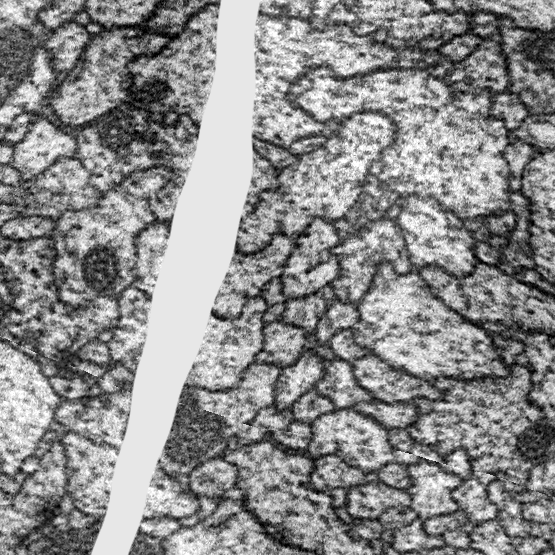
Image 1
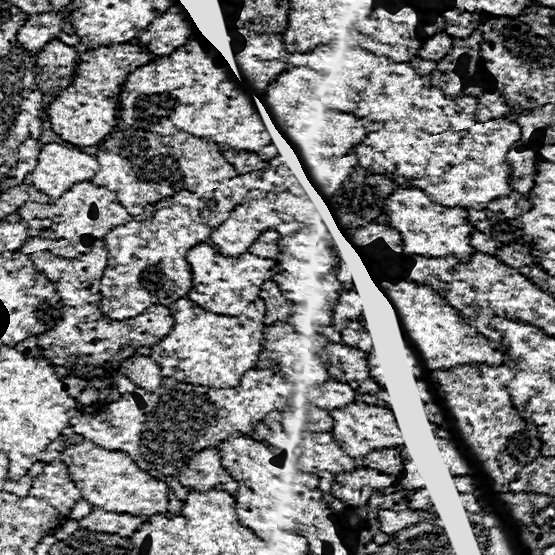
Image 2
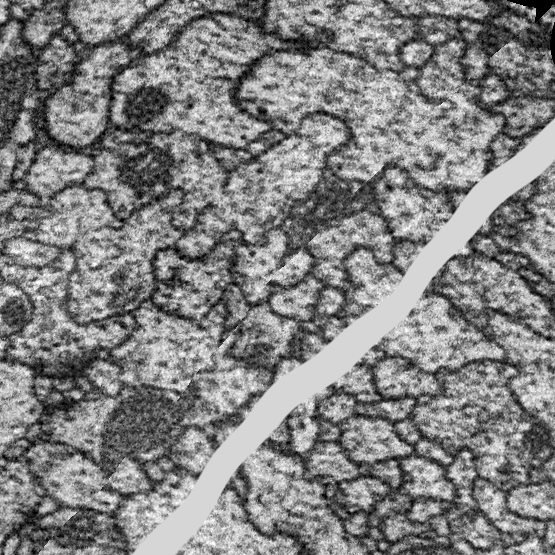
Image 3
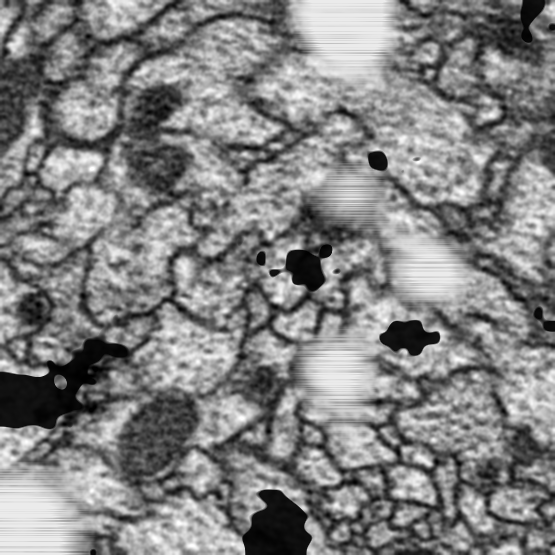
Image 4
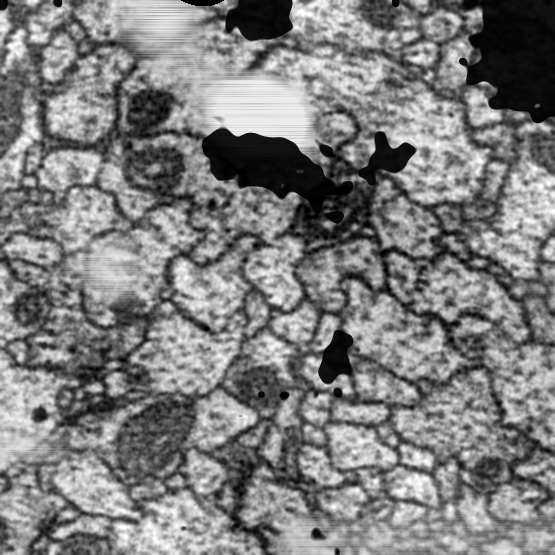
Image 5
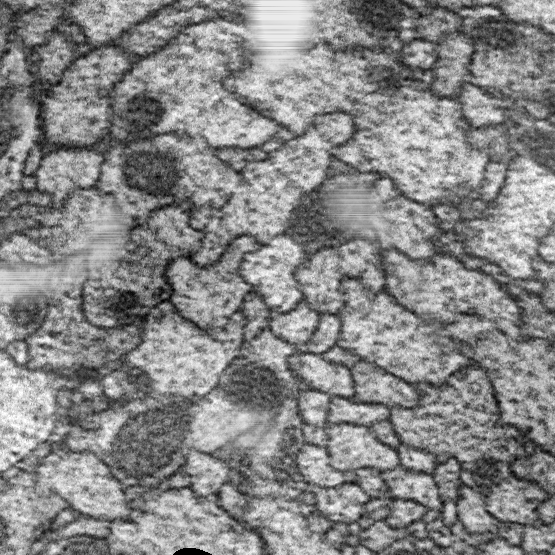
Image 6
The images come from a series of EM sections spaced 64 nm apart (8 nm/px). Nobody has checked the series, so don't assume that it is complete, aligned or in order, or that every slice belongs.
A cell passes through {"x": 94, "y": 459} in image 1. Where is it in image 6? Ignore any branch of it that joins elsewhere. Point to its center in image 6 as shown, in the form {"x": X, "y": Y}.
{"x": 91, "y": 491}

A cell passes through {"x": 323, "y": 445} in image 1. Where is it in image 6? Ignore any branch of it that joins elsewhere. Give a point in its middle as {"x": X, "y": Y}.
{"x": 317, "y": 436}

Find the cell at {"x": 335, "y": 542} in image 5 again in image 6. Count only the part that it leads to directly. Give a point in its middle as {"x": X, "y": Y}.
{"x": 337, "y": 536}

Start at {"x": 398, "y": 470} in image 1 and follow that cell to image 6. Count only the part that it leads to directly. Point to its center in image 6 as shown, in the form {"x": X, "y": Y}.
{"x": 369, "y": 479}

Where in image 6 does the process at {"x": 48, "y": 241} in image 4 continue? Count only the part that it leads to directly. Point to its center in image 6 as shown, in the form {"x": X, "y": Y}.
{"x": 15, "y": 248}

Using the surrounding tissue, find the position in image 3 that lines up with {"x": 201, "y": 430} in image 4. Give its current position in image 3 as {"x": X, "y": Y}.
{"x": 199, "y": 408}

